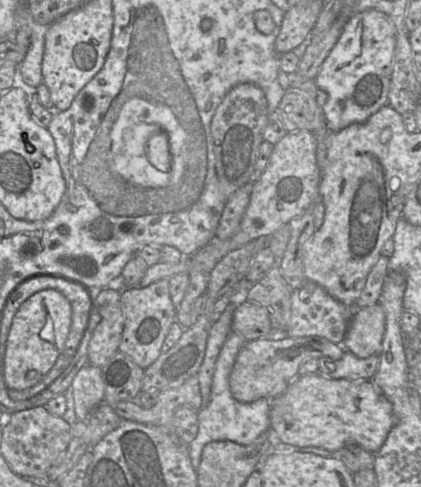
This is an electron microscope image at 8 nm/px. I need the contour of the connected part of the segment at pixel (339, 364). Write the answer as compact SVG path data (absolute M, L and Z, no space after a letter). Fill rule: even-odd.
M346 350L339 359L319 358L319 373L332 379L372 380L378 364L379 355L359 358Z

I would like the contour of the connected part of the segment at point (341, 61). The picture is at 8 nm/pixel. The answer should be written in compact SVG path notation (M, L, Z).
M370 9L349 17L315 77L317 86L326 94L322 111L331 132L364 123L388 104L395 48L396 28L388 15Z

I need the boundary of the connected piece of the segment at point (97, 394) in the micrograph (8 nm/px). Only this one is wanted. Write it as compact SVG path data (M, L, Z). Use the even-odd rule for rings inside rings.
M90 363L78 371L71 387L78 420L84 421L99 404L105 402L102 369Z

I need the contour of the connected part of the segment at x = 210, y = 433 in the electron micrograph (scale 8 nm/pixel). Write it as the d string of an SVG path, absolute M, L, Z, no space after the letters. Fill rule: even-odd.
M231 331L227 337L216 362L210 400L197 414L199 423L198 434L188 445L191 463L196 471L199 469L202 451L206 444L212 441L230 440L241 445L250 445L270 428L272 399L261 398L252 403L242 403L236 400L231 392L231 387L228 385L228 382L230 382L230 379L228 380L228 372L229 369L233 369L239 352L245 346L242 343L248 341L241 334L234 331Z

